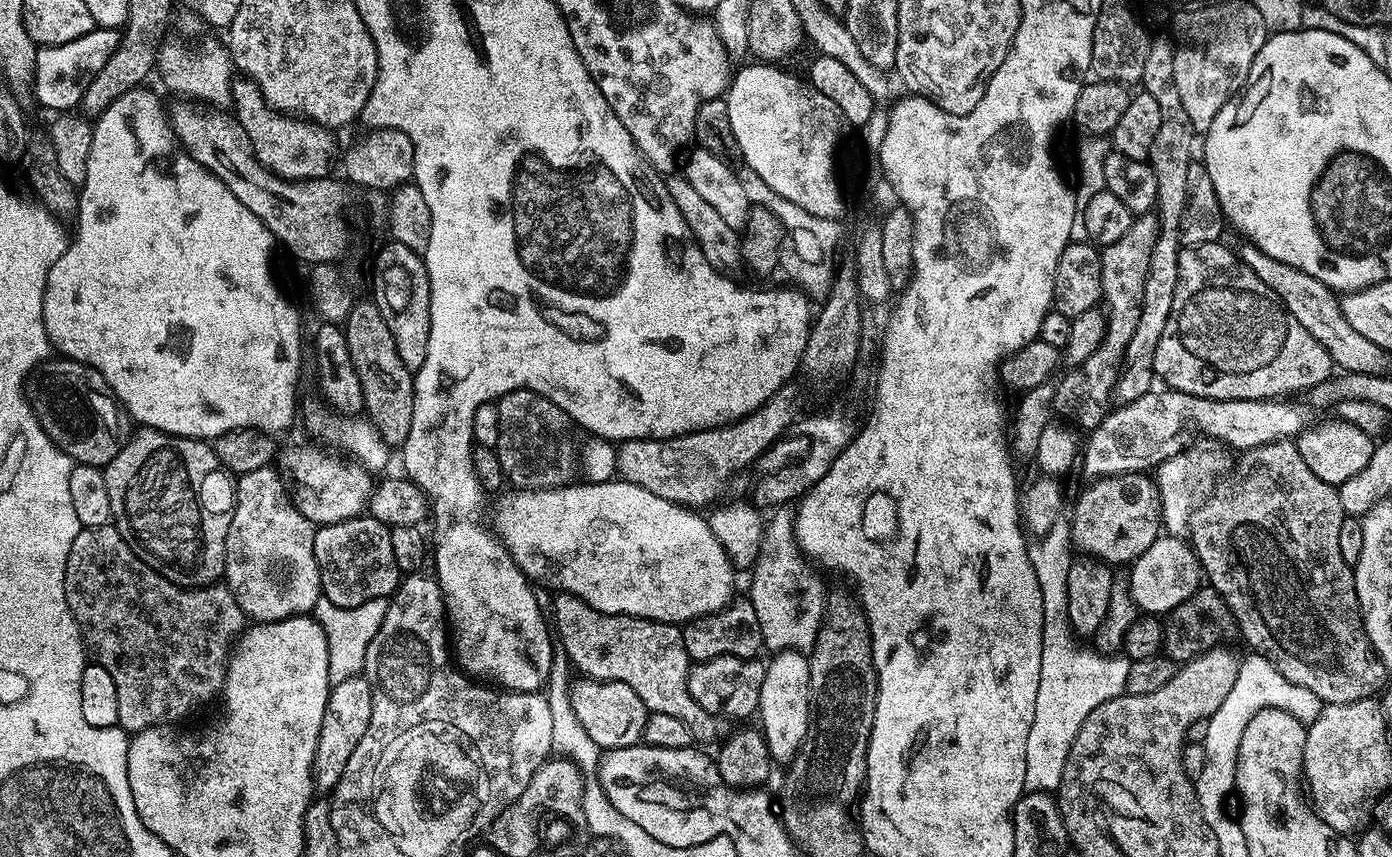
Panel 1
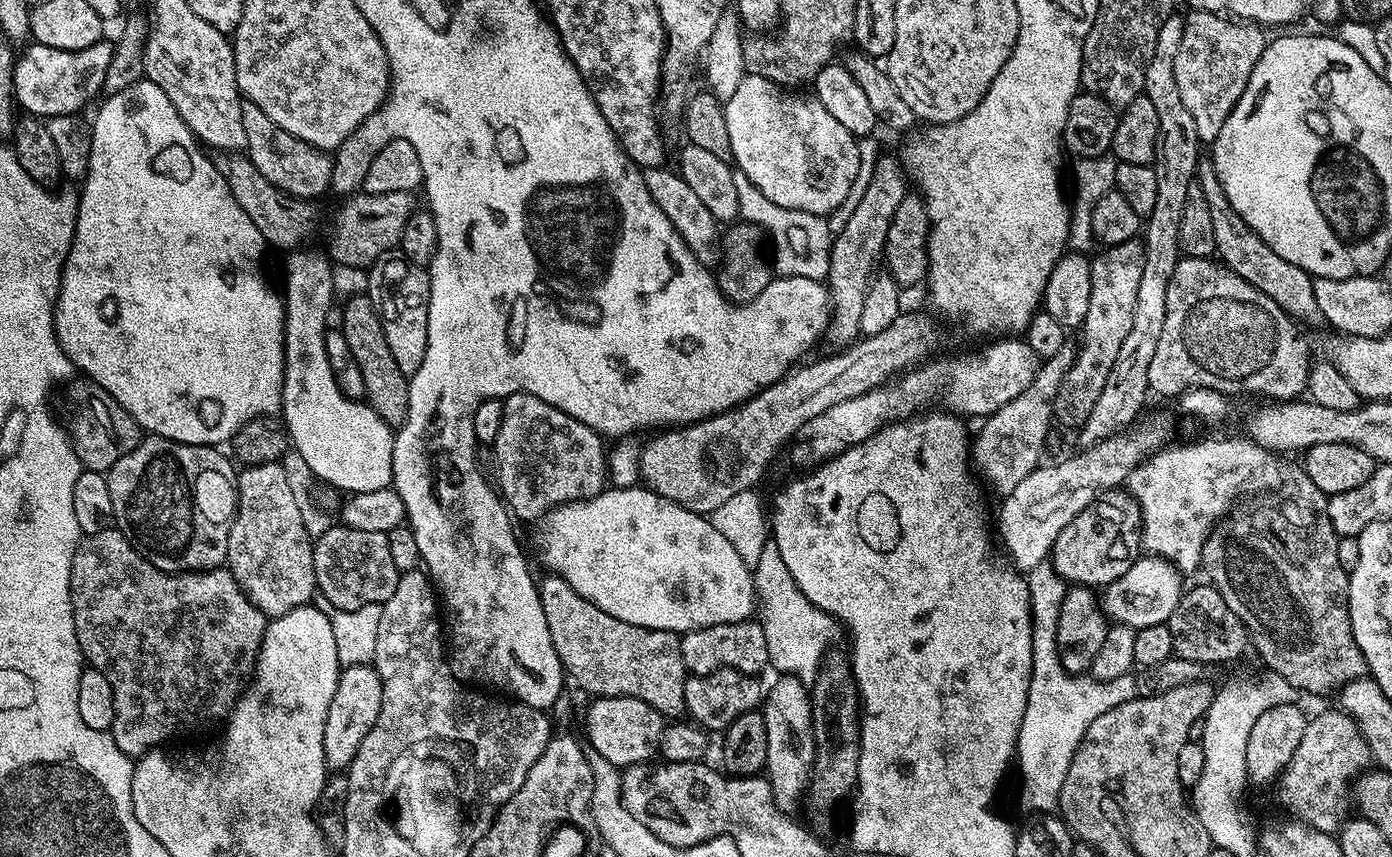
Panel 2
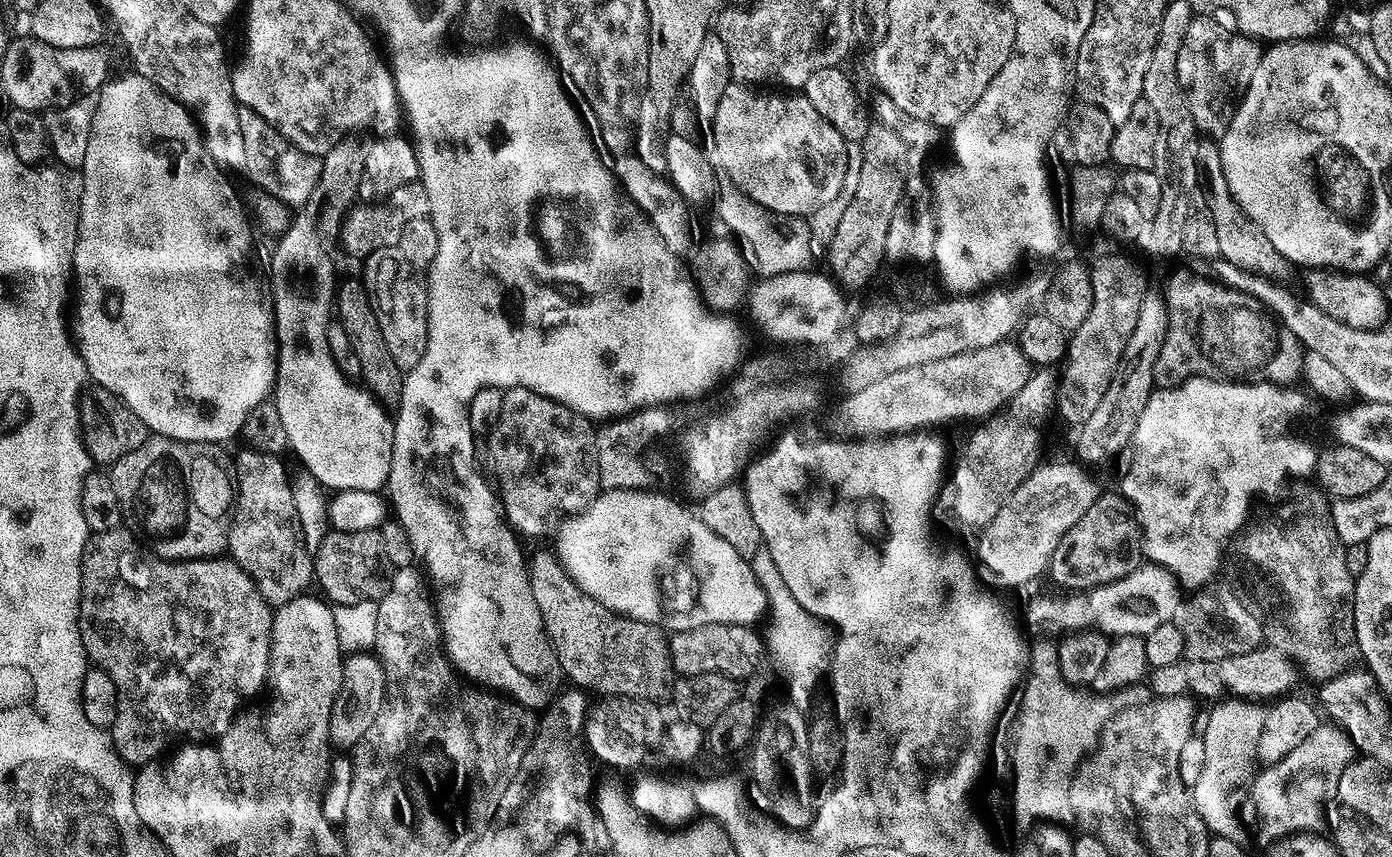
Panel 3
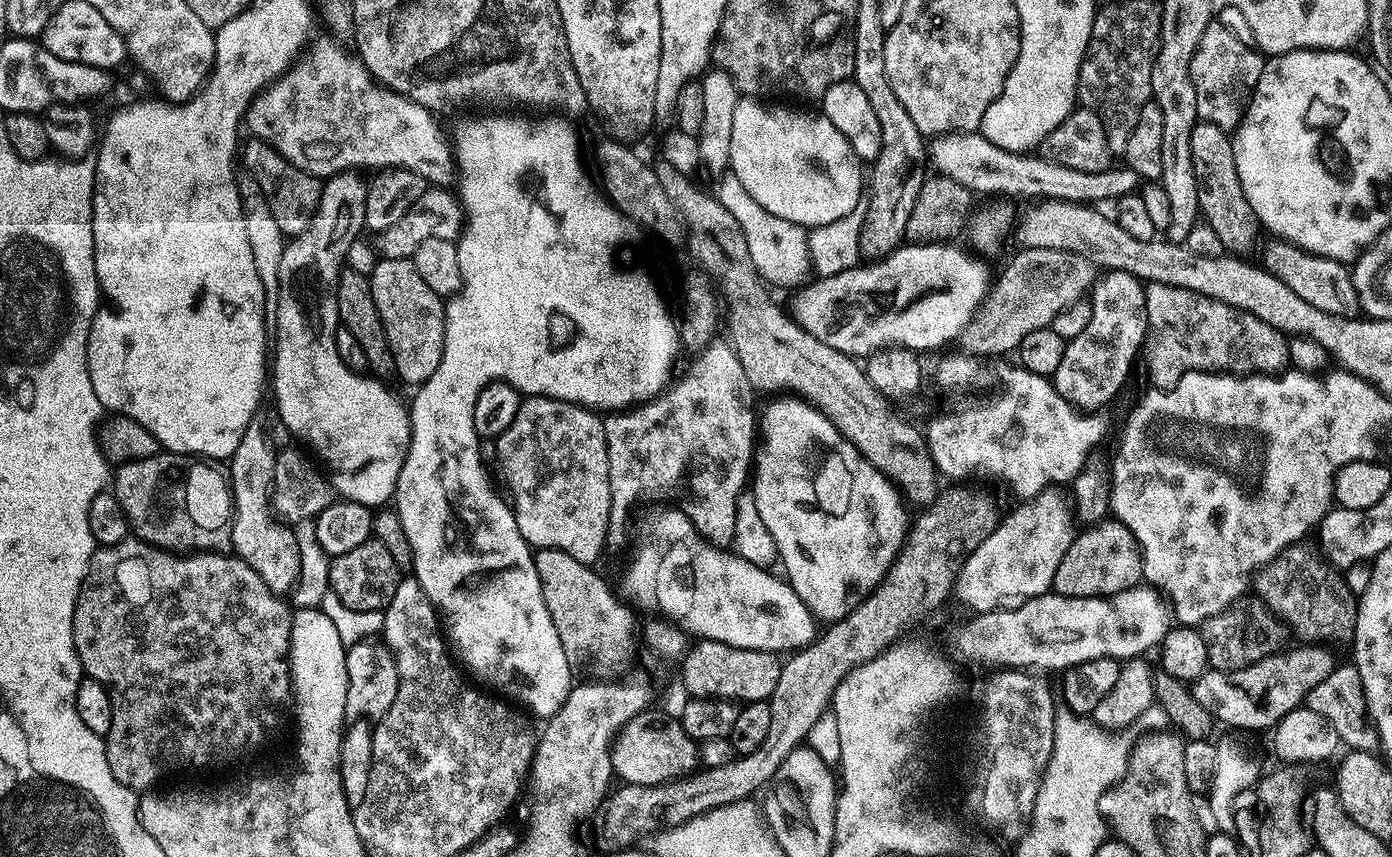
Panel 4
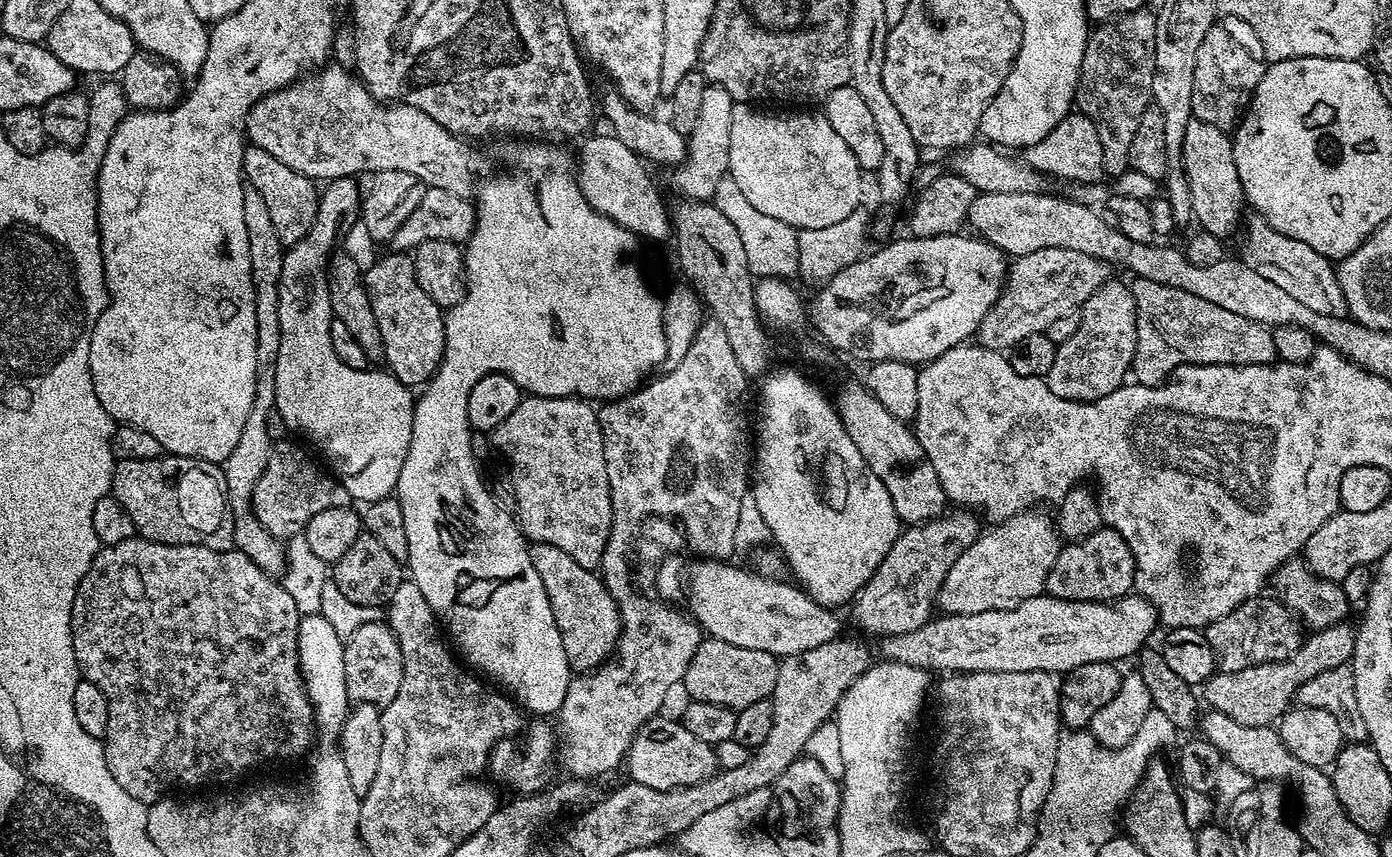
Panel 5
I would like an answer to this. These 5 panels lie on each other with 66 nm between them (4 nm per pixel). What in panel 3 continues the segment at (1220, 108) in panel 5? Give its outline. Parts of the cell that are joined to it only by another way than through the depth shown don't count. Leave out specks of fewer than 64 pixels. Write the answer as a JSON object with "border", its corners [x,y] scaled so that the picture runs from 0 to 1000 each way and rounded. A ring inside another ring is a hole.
{"border":[[[865,16],[857,22],[850,56],[846,63],[846,89],[851,102],[851,112],[853,116],[855,133],[859,144],[860,155],[876,161],[881,156],[889,124],[898,100],[898,91],[901,91],[901,82],[904,82],[907,51],[890,35],[884,37],[881,29],[876,28],[871,21],[870,18]]]}

